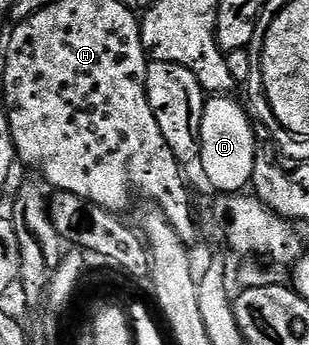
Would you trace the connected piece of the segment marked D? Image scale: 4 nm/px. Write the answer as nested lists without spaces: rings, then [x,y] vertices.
[[[215,97],[204,104],[201,121],[201,145],[198,166],[218,194],[238,194],[250,186],[259,145],[255,141],[254,122],[248,113],[227,97]]]

